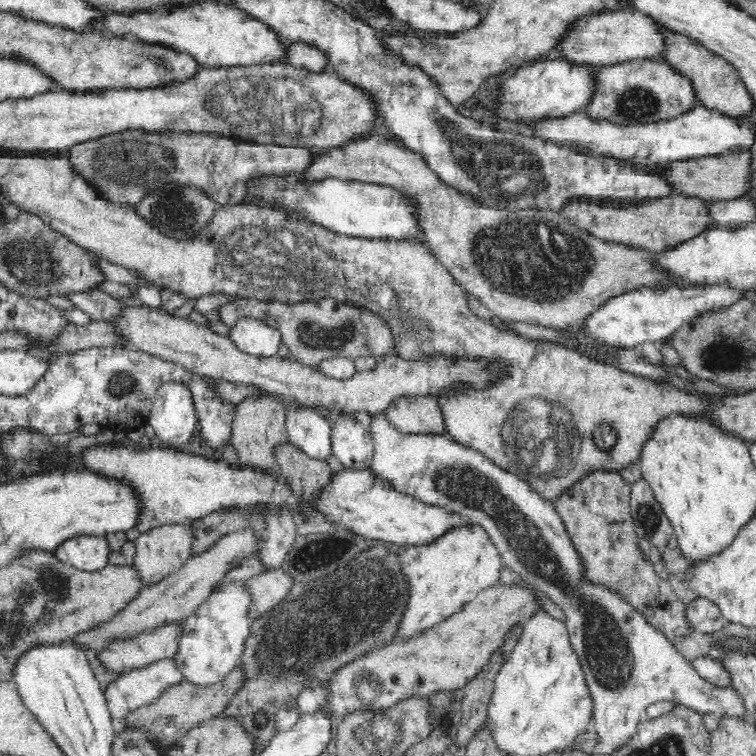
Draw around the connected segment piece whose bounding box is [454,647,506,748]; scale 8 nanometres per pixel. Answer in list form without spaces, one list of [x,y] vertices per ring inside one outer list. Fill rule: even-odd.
[[[502,648],[494,649],[489,661],[476,676],[462,688],[465,692],[462,700],[462,724],[458,728],[454,742],[456,747],[465,747],[474,731],[487,720],[489,702],[494,692],[495,676],[506,662]]]

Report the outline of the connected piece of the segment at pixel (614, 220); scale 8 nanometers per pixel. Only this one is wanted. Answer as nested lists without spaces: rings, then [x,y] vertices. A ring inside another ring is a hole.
[[[674,192],[661,197],[628,199],[627,201],[618,201],[618,199],[613,198],[595,199],[594,197],[582,195],[572,197],[569,201],[566,201],[560,211],[574,226],[588,231],[600,240],[616,242],[628,248],[645,249],[650,253],[656,254],[667,246],[692,238],[704,229],[711,228],[711,220],[707,215],[706,204],[699,198],[688,198],[685,195]]]

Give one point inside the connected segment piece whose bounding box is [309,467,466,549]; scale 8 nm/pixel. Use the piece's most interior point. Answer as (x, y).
(358, 499)

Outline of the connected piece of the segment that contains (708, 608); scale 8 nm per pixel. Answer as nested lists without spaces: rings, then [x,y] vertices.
[[[697,596],[690,605],[686,606],[685,616],[690,628],[706,634],[718,632],[727,624],[720,605],[702,596]]]

